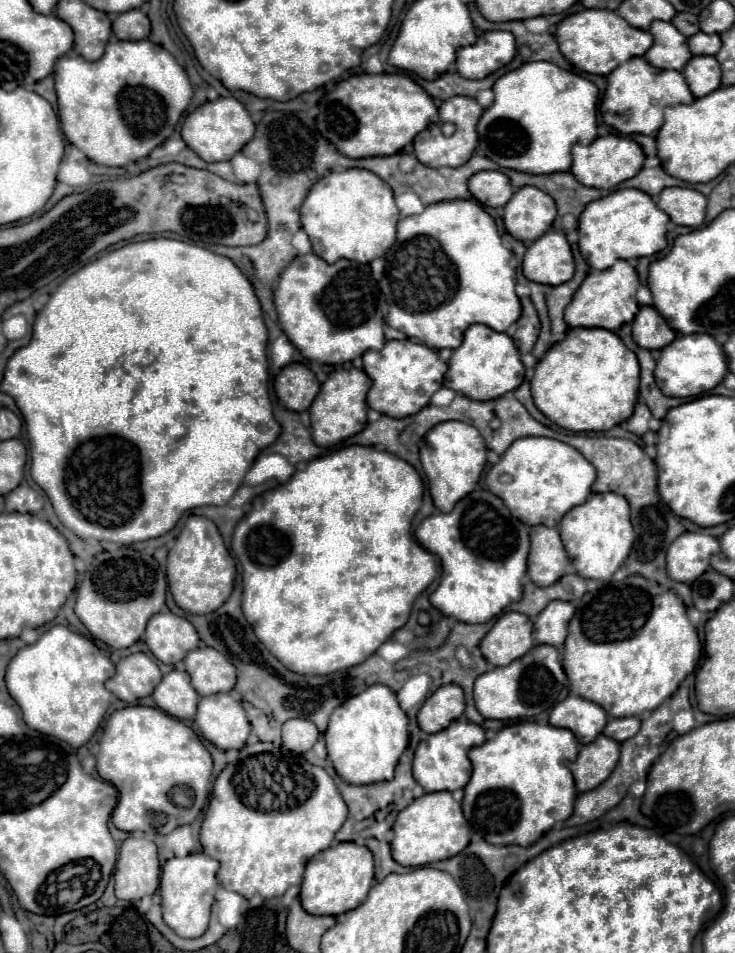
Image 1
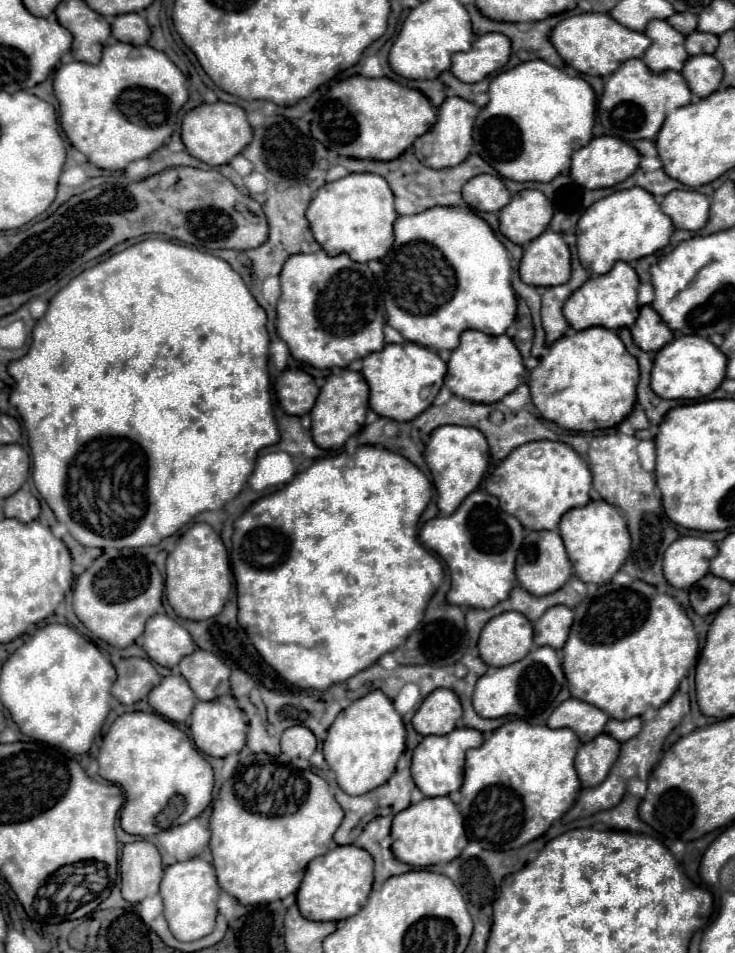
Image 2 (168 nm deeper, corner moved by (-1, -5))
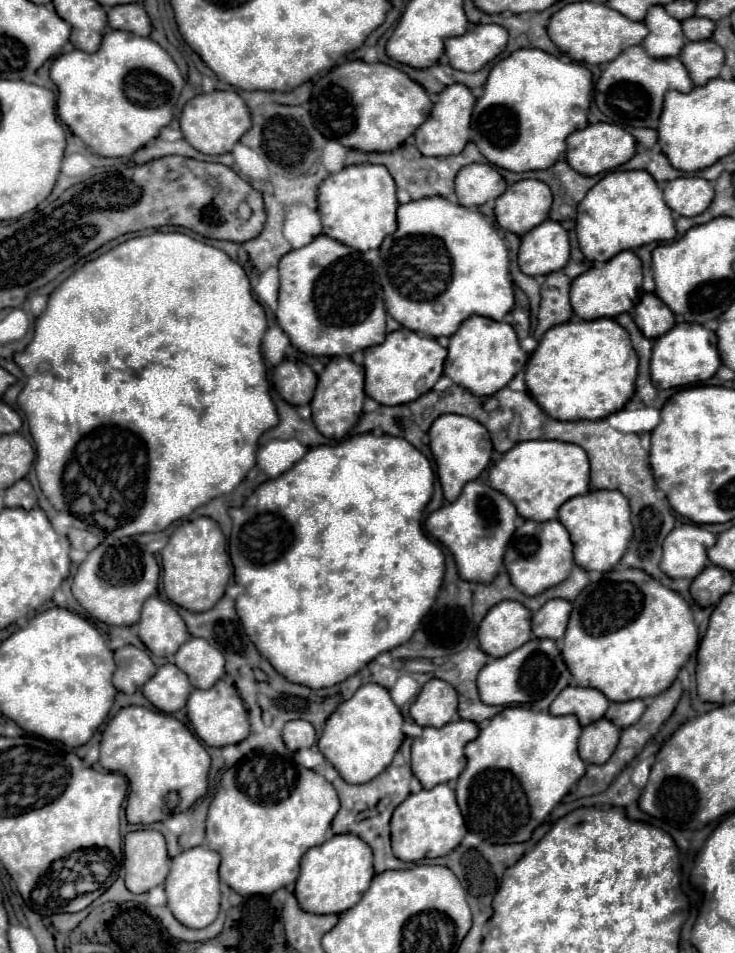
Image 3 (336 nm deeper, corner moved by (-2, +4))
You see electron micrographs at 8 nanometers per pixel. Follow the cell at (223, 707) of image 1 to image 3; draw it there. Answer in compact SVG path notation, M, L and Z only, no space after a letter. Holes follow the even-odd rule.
M220 679L210 689L194 689L186 701L188 719L196 731L196 735L208 745L208 747L226 747L236 745L248 737L248 711L244 709L244 703L230 679Z

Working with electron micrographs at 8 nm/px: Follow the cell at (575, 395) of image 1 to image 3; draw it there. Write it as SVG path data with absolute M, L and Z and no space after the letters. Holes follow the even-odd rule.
M600 318L594 321L570 320L548 329L540 339L540 345L530 355L526 365L526 387L534 401L558 421L596 421L614 411L620 411L634 393L638 369L638 355L630 343L626 329L615 318Z

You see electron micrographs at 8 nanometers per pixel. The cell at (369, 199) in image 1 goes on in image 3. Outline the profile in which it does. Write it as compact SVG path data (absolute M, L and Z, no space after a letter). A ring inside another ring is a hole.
M350 165L328 175L318 189L318 213L324 235L350 245L356 251L378 249L386 235L396 231L396 185L384 165Z

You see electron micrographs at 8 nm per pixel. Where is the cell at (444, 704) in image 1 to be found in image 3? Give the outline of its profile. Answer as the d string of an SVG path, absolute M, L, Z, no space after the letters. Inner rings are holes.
M430 679L412 703L410 715L420 727L442 727L452 721L456 707L456 689L442 679Z

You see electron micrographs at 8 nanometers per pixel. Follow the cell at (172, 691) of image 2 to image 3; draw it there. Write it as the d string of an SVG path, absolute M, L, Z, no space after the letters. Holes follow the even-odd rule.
M172 663L158 667L156 675L146 681L142 687L144 697L160 711L174 713L186 705L186 697L190 695L190 681L188 677Z

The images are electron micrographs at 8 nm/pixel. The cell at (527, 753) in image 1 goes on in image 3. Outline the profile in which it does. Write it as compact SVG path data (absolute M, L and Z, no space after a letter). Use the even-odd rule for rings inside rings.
M506 707L494 715L480 735L464 747L466 769L458 777L456 797L466 827L490 843L522 843L546 819L556 803L586 773L586 763L578 755L578 737L582 725L576 717L554 717L548 711L532 711L526 707Z

